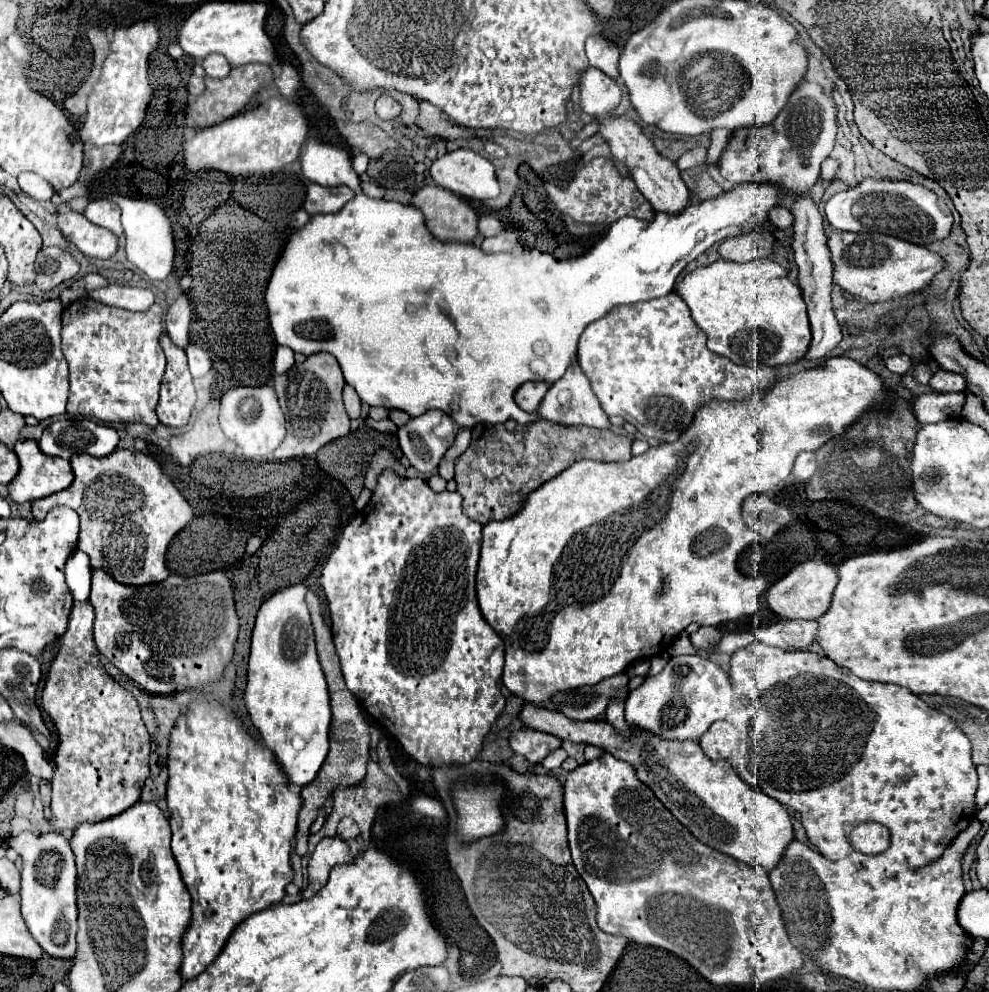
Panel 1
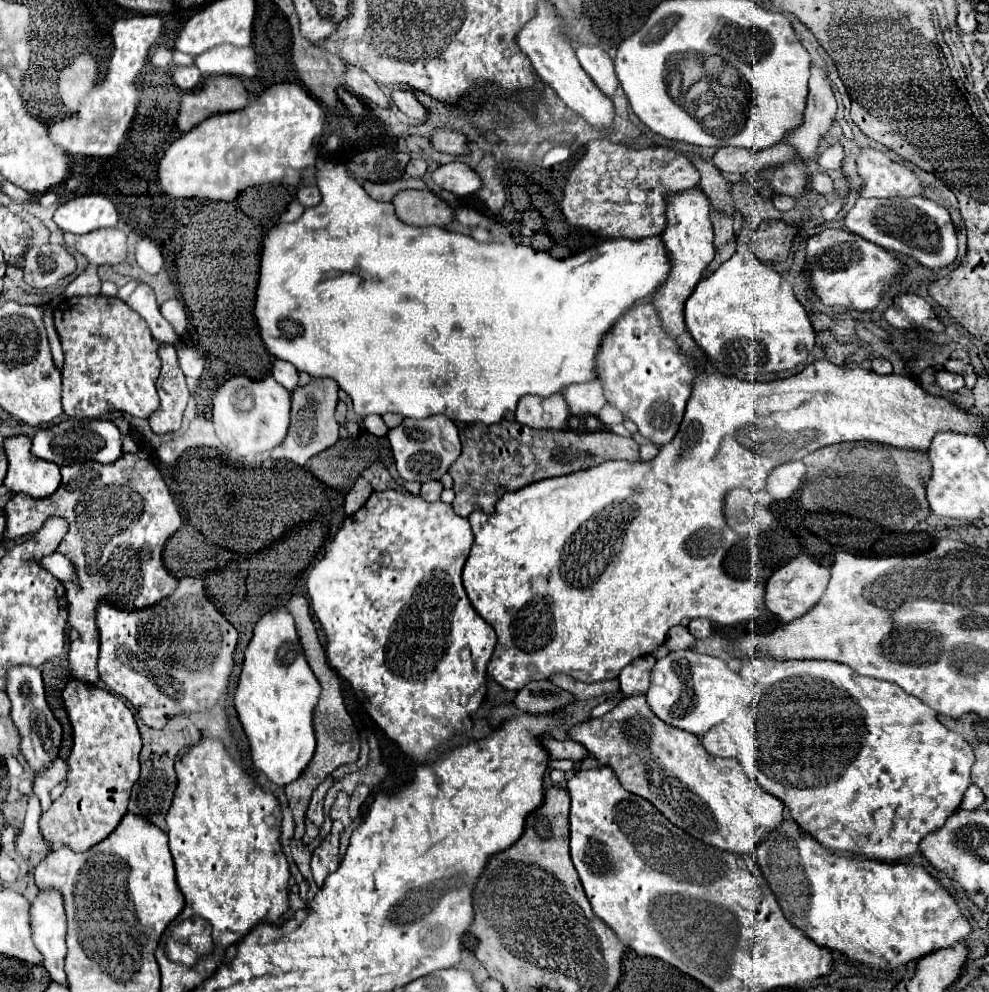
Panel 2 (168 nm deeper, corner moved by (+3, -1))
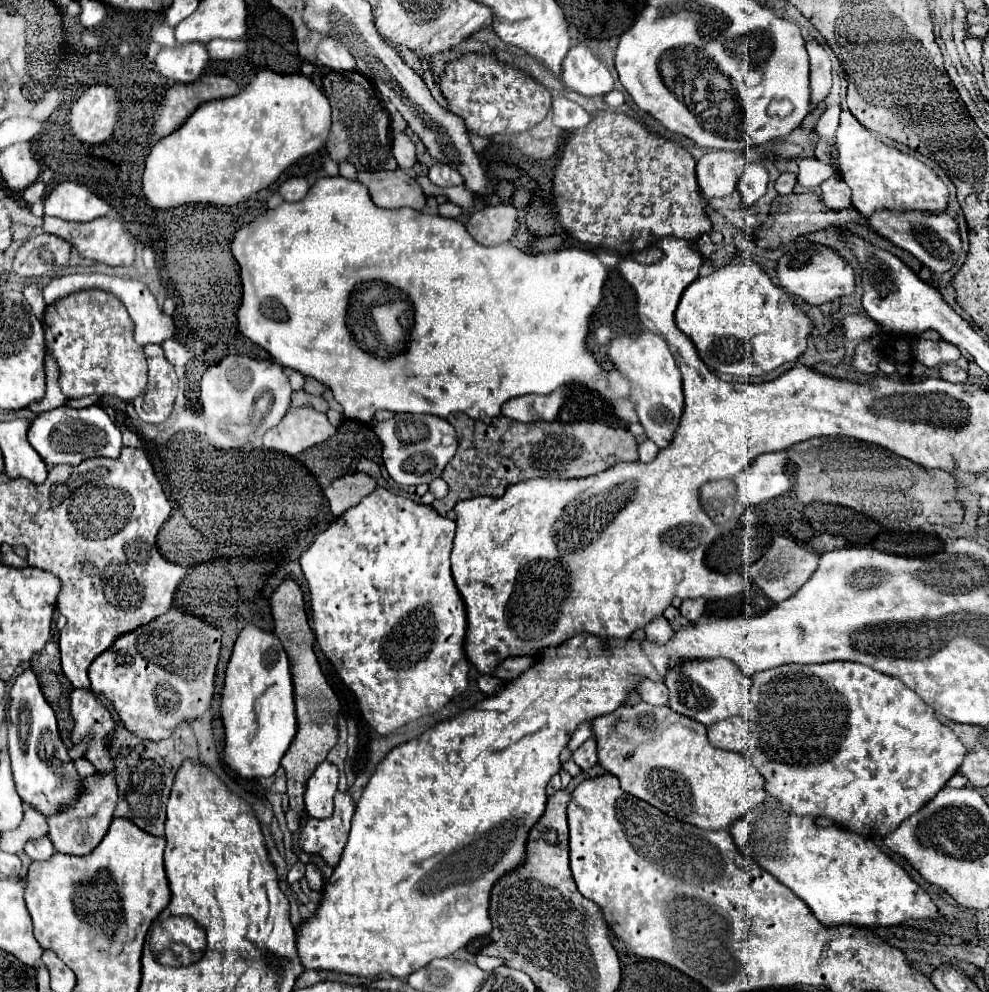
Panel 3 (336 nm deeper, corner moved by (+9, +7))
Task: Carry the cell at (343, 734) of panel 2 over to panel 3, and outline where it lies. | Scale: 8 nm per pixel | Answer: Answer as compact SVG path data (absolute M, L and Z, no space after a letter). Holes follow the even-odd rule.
M290 668L292 682L294 682L294 704L296 704L296 718L298 718L298 732L282 758L282 766L288 776L288 810L286 810L286 824L290 832L296 832L300 826L300 818L304 814L304 786L314 766L326 760L330 748L336 744L338 730L336 730L336 716L340 710L340 702L334 690L328 686L320 668Z

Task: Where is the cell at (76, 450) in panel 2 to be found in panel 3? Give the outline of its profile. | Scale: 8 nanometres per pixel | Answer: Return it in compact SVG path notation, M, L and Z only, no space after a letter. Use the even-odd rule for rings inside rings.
M64 406L38 414L38 418L32 422L28 430L28 442L48 466L56 464L78 466L80 462L96 456L118 458L122 448L122 434L100 406L88 406L88 408Z

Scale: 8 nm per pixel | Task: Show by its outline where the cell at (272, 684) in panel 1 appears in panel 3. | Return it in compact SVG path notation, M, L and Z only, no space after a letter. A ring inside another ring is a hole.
M252 624L246 626L238 634L238 640L234 644L232 658L226 668L226 680L224 680L222 702L220 702L220 714L224 724L224 762L238 776L250 780L250 778L272 776L278 770L282 754L286 754L290 740L294 740L296 734L296 706L292 694L294 694L294 686L290 678L290 664L278 638L274 634L262 632Z

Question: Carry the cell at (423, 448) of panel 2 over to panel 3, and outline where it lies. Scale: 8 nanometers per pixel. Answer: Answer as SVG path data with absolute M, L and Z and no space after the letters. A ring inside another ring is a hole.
M396 414L386 422L372 420L372 430L380 438L382 444L382 460L390 478L404 486L428 484L438 478L444 466L452 460L458 442L454 428L448 426L446 420L430 418L430 416L414 416L414 414Z

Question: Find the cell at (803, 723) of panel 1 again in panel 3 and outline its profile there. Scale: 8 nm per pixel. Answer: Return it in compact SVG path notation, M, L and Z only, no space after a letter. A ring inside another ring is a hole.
M826 662L822 666L780 666L778 670L764 670L762 674L752 676L752 694L756 698L754 706L754 722L752 722L752 732L754 732L754 746L746 754L748 762L762 774L764 778L764 788L770 796L776 800L782 800L788 804L796 814L802 816L824 816L824 818L834 818L836 824L864 836L880 838L898 828L898 824L918 812L928 800L932 800L938 790L958 772L958 766L962 764L962 758L966 756L966 748L958 742L958 736L944 724L938 722L934 710L930 710L918 694L914 694L910 688L902 686L898 678L878 674L870 666L864 664L854 664L854 662Z

